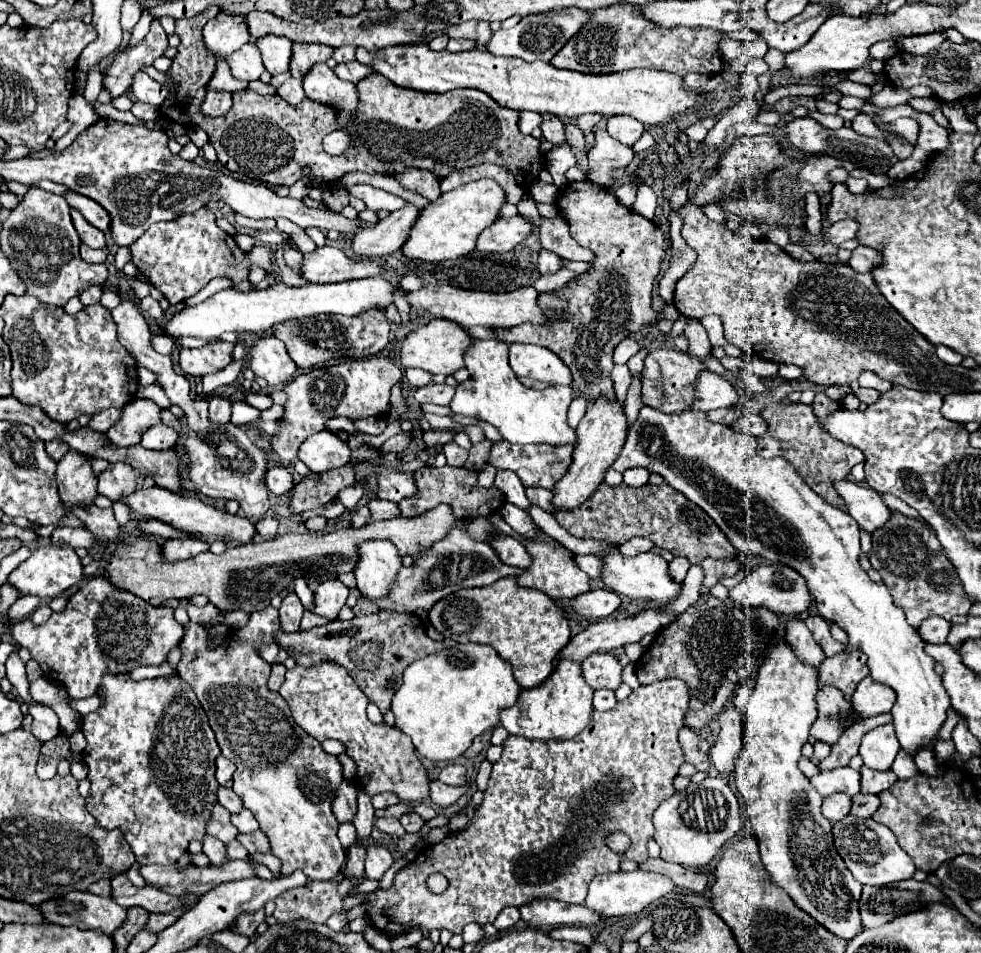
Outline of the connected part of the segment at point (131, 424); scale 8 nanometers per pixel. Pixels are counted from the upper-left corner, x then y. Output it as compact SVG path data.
M134 399L128 407L122 409L120 421L112 425L104 435L106 443L114 447L132 447L140 443L144 431L160 423L160 407L150 399Z

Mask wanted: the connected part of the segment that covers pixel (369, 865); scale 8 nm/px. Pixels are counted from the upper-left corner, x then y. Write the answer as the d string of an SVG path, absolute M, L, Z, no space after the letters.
M374 845L368 847L366 853L366 877L368 879L380 879L384 875L384 871L392 865L392 855L384 845Z

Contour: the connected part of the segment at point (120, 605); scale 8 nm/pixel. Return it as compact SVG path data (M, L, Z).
M92 577L88 583L84 583L70 597L66 609L60 613L52 613L46 623L34 625L30 619L22 619L12 625L14 641L30 651L32 659L38 661L40 669L44 671L44 677L64 685L68 695L74 699L94 695L104 673L128 673L130 665L160 665L162 661L166 661L168 651L182 641L182 635L184 627L174 619L172 607L152 607L136 595L128 595L116 591L114 587L108 587L108 581L104 577Z

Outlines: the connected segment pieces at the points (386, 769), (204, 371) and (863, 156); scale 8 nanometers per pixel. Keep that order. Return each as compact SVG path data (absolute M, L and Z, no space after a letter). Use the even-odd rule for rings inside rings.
M320 661L312 667L294 667L286 673L278 693L288 703L294 721L316 741L336 739L346 745L346 755L356 763L356 783L366 795L378 795L392 791L402 801L426 801L428 799L428 773L414 753L412 741L396 727L386 723L372 723L366 717L368 697L352 681L348 671L336 661Z
M218 341L214 345L206 345L200 349L182 349L180 351L180 367L188 375L208 375L224 369L230 363L232 343Z
M810 117L790 121L786 125L786 137L796 149L800 149L800 151L804 151L808 155L826 153L826 155L836 157L836 159L848 159L848 161L856 163L860 169L868 169L872 173L886 173L898 161L898 157L894 155L894 151L890 149L890 145L886 141L858 135L854 129L846 129L846 127L832 131L832 129L822 127L818 121L810 119Z

